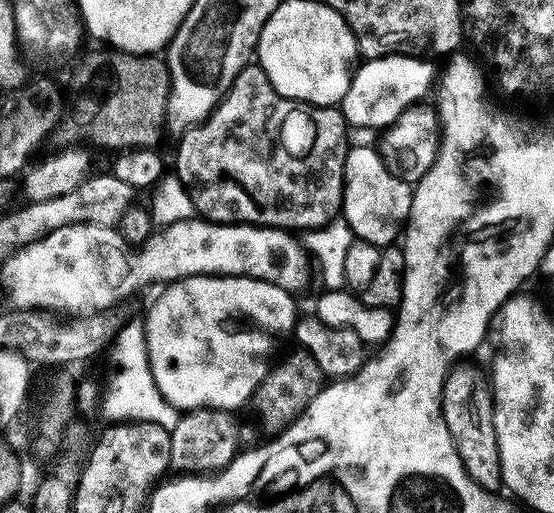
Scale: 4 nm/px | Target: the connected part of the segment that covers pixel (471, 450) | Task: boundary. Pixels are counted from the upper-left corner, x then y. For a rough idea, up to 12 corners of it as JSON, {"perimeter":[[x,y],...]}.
{"perimeter":[[488,373],[443,383],[445,426],[470,476],[502,481]]}

